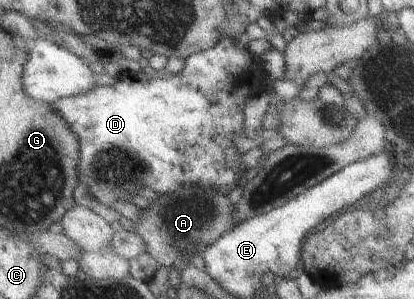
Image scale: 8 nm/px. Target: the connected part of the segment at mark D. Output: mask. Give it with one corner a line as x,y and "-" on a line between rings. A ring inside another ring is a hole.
223,34
218,42
210,48
198,51
191,54
189,57
184,58
184,67
176,73
176,75
168,75
168,77
153,77
149,70
144,70
140,73
128,72
122,73
116,77
114,83
110,85
95,86
80,95
72,95
72,97
62,97
52,103
52,109
56,111
62,120
69,126
69,129
75,134
78,141
79,157
77,164
78,180
86,185
90,195
94,197
100,204
109,207
108,204
116,199
123,199
130,202
131,197
135,194
140,187
150,187
156,193
160,191
170,191
170,193
177,189
181,184
198,184
199,186
212,186
219,193
228,194
237,184
239,179
243,176
247,169
242,163
242,154
238,153
233,148
234,140
236,137
245,137
245,129
243,127
244,121
244,106
245,101
249,99
244,86
244,70
248,65
259,61
258,57
252,55
247,47
238,45
237,37
232,38

